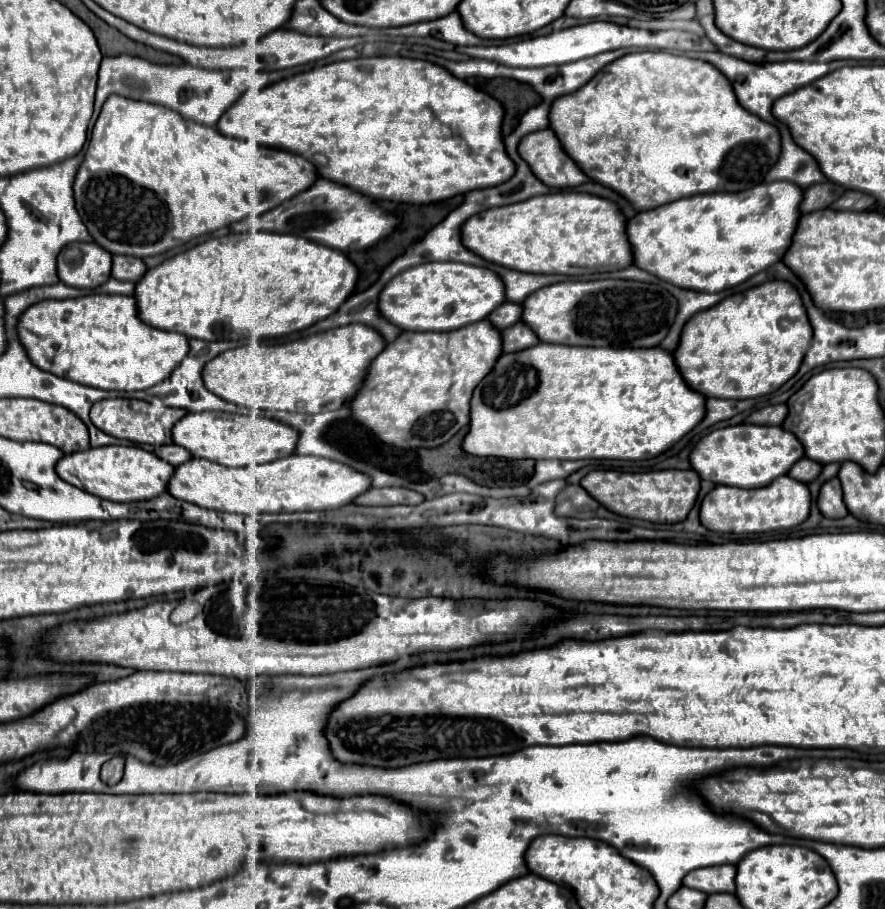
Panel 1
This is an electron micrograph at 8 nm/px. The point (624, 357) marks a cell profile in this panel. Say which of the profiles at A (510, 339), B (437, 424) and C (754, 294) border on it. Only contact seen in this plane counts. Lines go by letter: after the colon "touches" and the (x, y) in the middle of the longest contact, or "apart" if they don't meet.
A: touches (521, 349)
B: touches (476, 386)
C: touches (683, 379)

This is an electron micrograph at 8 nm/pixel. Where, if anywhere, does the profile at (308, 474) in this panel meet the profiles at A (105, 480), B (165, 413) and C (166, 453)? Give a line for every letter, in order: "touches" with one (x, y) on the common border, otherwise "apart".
A: touches (170, 479)
B: apart
C: touches (185, 461)

